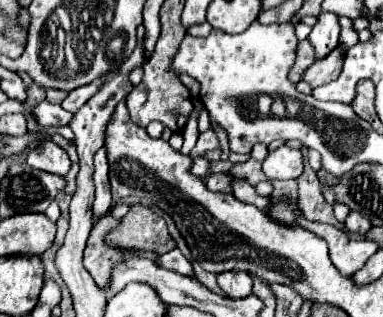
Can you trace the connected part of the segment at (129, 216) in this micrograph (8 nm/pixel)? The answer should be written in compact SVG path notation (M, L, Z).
M142 203L130 207L122 223L110 235L114 247L130 247L140 251L154 251L158 255L168 253L176 247L174 239L166 229L166 221Z

